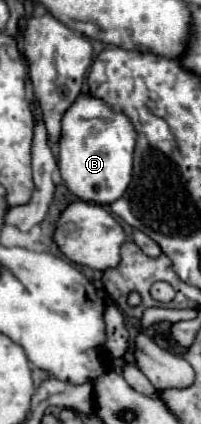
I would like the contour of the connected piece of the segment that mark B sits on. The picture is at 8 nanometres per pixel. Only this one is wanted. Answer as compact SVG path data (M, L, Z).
M80 94L62 116L62 136L58 142L58 148L60 148L58 168L68 190L76 194L80 200L96 202L96 204L112 204L124 194L124 190L128 188L132 180L132 154L136 144L136 130L124 114L122 114L122 134L116 134L114 122L116 122L116 112L108 108L104 100L94 98L90 94Z

